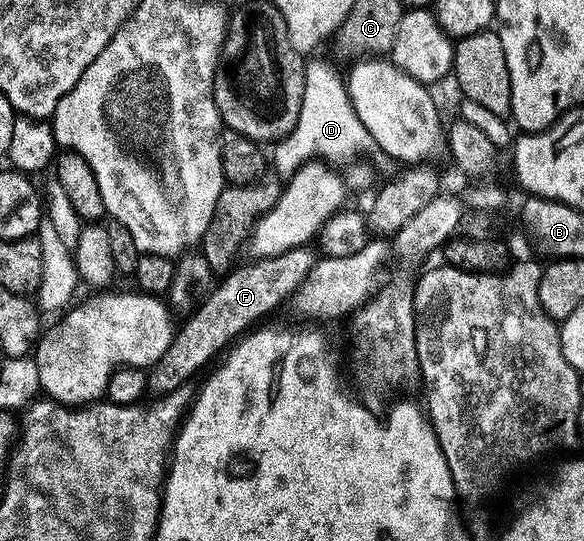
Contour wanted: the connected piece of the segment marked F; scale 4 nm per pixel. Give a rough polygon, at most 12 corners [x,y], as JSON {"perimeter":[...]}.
{"perimeter":[[310,245],[232,269],[174,331],[148,387],[185,385],[315,267]]}

